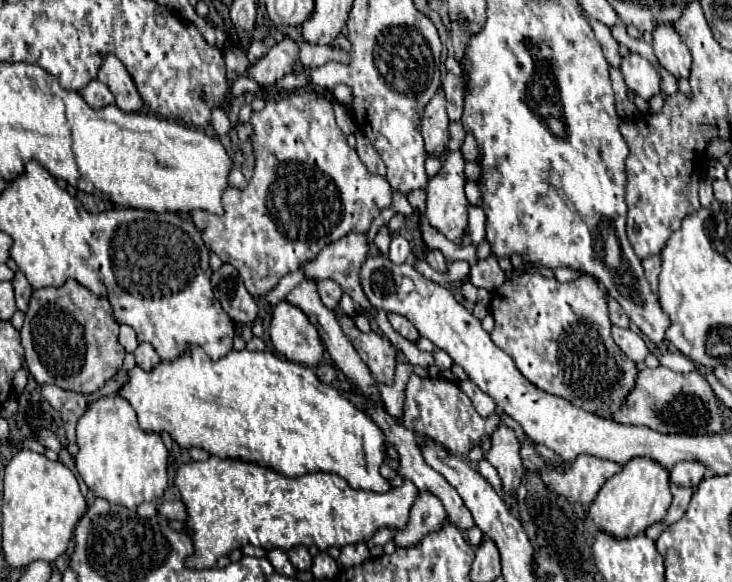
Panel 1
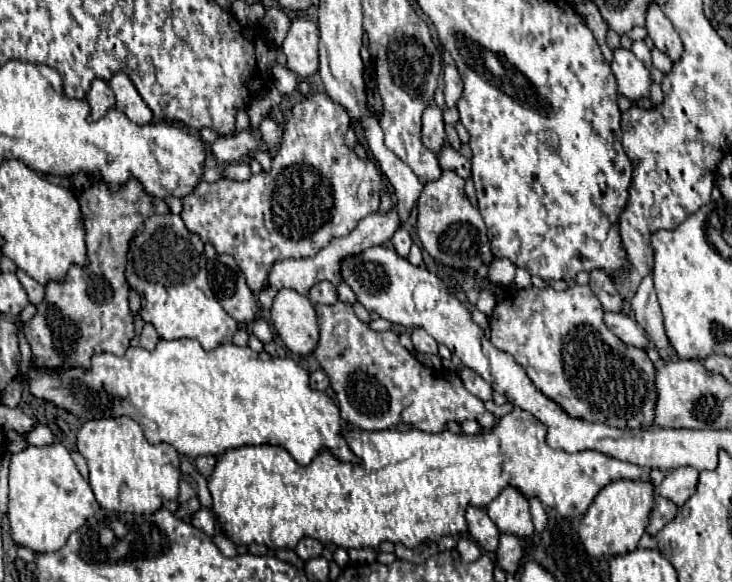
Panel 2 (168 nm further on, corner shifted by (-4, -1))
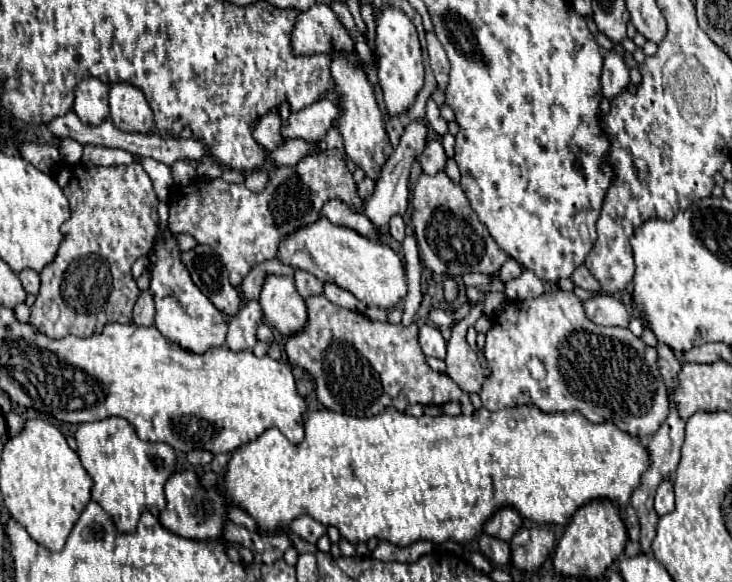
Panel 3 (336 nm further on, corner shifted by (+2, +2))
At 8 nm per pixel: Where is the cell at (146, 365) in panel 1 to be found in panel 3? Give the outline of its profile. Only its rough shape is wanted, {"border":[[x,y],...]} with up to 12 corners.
{"border":[[143,291],[133,309],[137,327],[153,325],[153,299]]}

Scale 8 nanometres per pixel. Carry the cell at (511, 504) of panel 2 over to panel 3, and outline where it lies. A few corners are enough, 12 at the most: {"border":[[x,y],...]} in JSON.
{"border":[[513,507],[497,509],[483,531],[509,541],[523,525]]}

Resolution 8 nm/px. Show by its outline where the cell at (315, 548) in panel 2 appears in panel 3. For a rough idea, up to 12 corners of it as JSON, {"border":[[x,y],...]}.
{"border":[[307,515],[291,523],[291,531],[315,545],[325,527]]}

